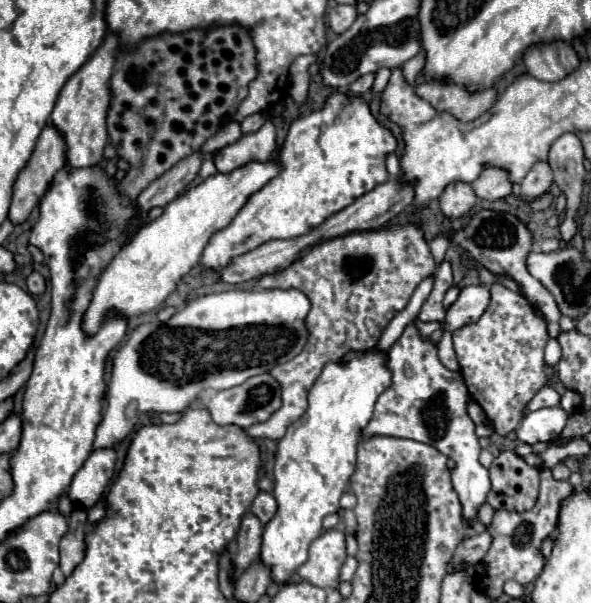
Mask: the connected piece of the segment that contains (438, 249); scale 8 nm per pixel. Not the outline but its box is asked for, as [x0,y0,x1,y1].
[430,235,448,263]

